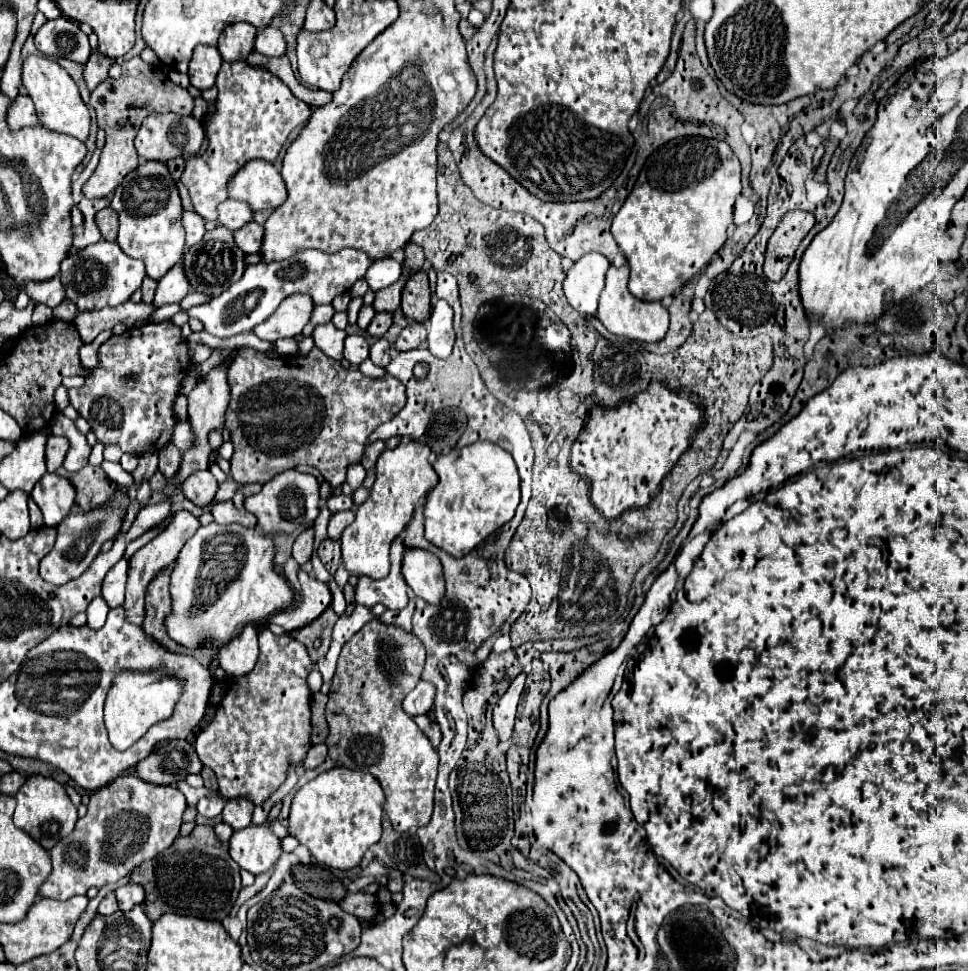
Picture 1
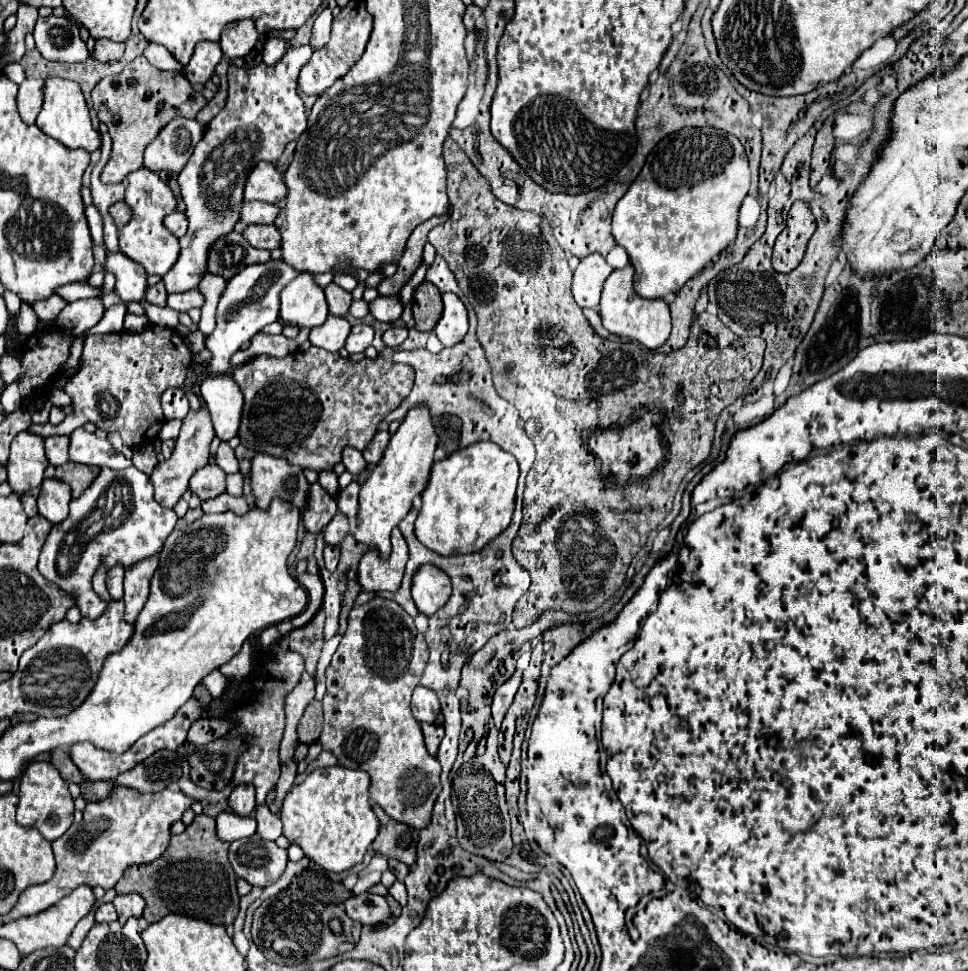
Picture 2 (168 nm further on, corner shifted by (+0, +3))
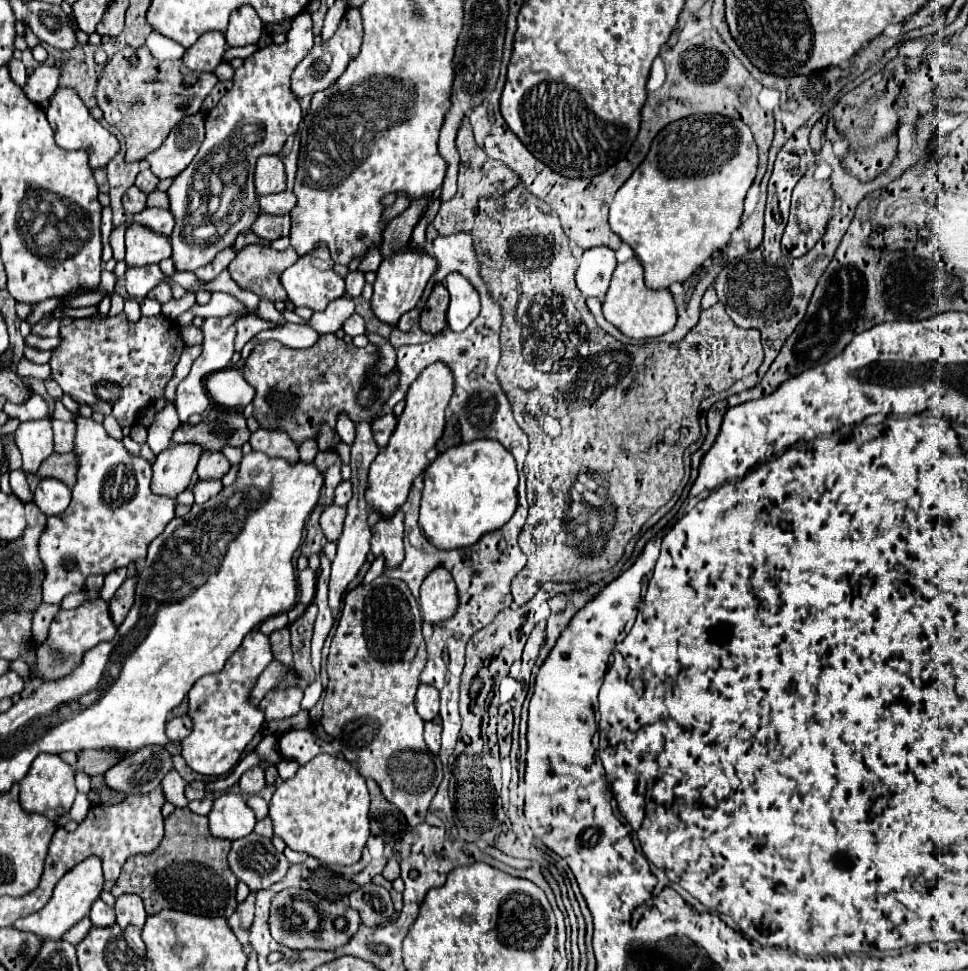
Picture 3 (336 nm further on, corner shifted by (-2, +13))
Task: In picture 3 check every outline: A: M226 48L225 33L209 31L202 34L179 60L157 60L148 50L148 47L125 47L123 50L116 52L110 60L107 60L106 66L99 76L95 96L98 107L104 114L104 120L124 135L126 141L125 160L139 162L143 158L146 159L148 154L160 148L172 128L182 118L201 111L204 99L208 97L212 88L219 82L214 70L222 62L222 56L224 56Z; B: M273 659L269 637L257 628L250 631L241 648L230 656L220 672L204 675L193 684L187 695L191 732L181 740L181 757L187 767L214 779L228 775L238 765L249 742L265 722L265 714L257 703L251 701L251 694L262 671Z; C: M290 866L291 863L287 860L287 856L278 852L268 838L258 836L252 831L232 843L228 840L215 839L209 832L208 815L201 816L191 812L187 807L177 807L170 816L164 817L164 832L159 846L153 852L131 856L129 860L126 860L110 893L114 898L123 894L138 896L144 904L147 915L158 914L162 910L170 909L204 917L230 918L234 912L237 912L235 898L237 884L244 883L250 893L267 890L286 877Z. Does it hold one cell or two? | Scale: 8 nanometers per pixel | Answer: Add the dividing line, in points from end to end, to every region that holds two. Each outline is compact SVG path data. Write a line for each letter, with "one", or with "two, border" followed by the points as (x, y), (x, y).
A: two, border (180, 59), (191, 69), (213, 72)
B: one
C: two, border (231, 843), (226, 859), (229, 869), (239, 882)

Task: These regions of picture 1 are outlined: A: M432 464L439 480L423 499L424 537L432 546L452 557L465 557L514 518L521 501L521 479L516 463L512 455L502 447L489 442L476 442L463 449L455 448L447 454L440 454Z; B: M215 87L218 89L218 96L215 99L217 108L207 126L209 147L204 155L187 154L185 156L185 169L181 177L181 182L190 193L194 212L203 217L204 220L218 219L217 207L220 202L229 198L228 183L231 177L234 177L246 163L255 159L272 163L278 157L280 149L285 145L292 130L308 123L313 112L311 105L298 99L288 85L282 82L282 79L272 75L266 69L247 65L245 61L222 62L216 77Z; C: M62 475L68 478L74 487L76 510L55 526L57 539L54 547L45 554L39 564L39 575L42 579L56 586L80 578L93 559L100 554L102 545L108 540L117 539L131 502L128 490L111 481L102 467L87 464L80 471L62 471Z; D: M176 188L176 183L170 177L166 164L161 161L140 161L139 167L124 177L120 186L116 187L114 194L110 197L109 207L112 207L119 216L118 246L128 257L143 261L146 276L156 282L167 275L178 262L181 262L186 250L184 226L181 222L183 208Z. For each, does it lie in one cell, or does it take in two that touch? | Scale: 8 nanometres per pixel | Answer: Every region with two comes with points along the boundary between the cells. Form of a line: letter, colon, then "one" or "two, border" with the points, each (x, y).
A: one
B: one
C: two, border (116, 485), (110, 498), (100, 507), (92, 508), (89, 511), (76, 510)
D: one

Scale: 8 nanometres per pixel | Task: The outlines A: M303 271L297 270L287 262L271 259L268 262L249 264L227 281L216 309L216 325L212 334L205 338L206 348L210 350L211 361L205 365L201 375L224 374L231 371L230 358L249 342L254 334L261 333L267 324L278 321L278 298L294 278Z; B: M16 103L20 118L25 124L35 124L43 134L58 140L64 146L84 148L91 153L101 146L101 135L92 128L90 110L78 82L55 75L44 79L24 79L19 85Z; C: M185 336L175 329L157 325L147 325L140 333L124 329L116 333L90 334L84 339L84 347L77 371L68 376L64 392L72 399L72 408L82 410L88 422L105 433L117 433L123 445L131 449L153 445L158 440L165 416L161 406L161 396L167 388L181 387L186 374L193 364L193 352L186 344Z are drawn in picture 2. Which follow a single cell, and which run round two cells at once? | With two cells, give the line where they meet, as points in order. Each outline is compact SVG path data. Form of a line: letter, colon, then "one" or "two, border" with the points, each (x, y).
A: one
B: two, border (43, 79), (41, 87), (42, 98), (40, 109), (35, 117), (35, 123)
C: one

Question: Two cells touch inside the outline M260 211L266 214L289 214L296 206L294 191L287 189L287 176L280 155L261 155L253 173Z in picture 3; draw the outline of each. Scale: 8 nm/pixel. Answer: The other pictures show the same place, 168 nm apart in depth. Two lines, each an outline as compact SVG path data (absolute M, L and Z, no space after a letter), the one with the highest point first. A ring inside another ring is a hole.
M261 155L257 159L253 183L257 197L286 191L287 176L280 155Z
M290 189L276 194L267 194L259 197L258 200L261 212L275 215L289 214L296 206L296 202L296 195Z

